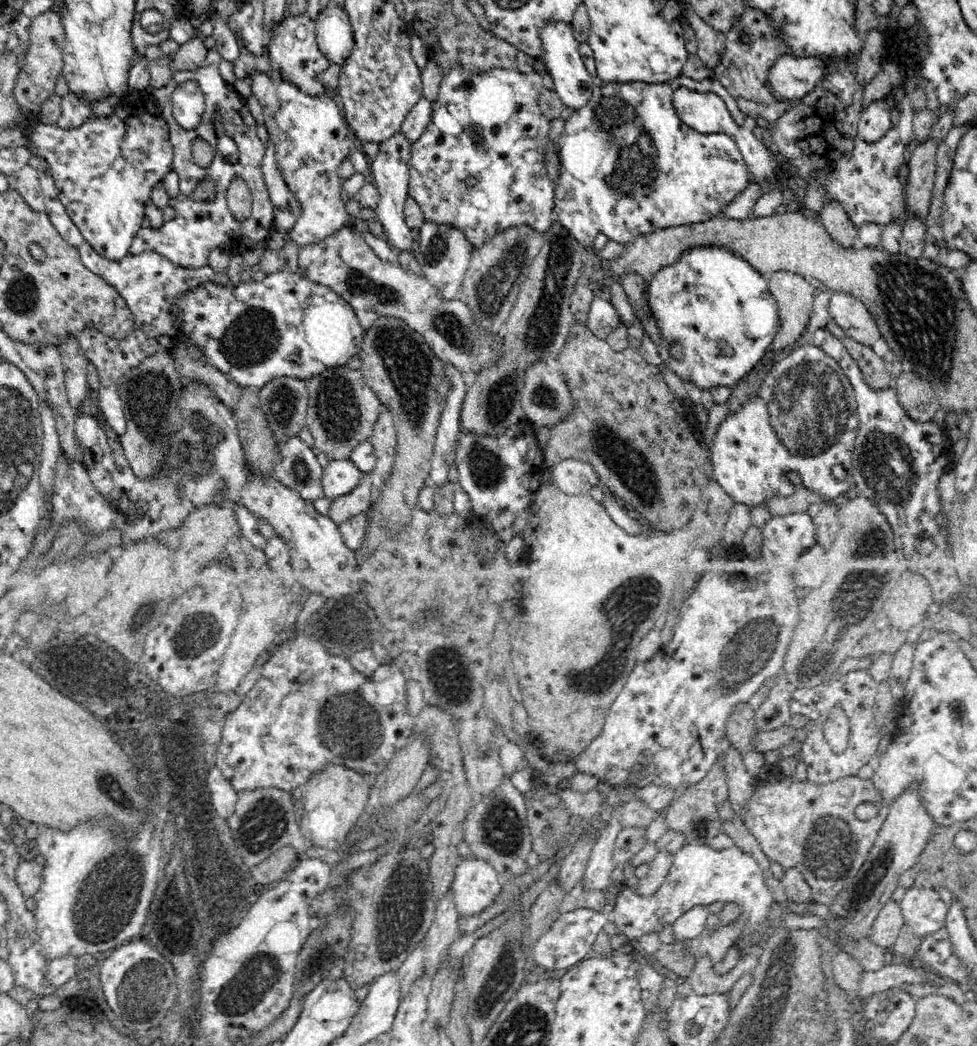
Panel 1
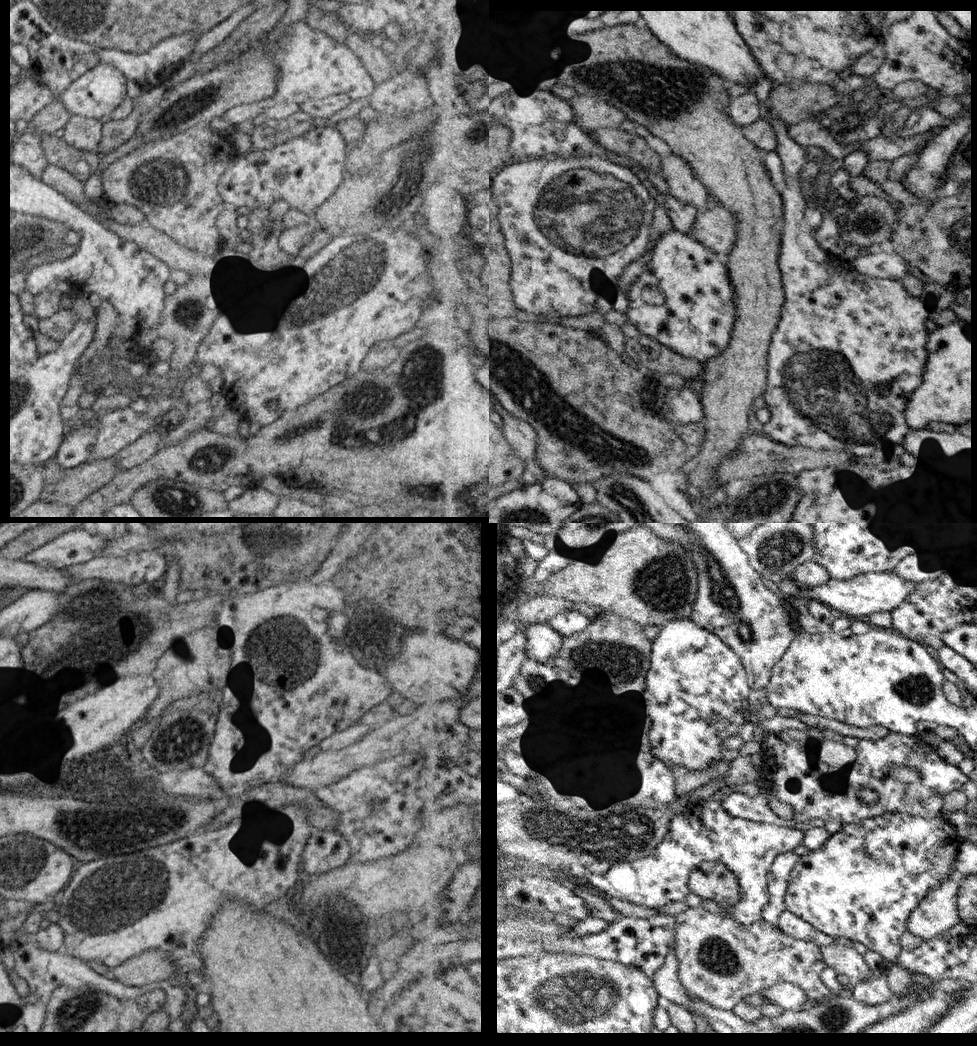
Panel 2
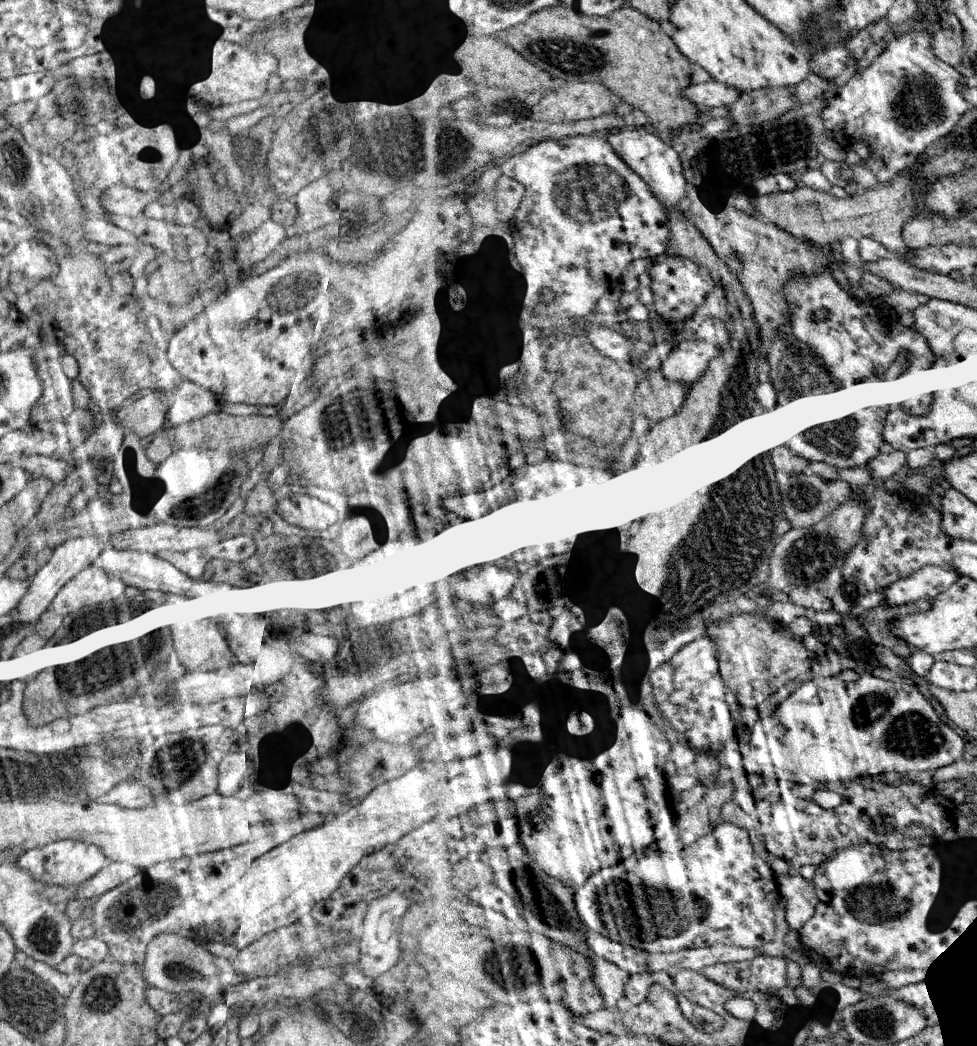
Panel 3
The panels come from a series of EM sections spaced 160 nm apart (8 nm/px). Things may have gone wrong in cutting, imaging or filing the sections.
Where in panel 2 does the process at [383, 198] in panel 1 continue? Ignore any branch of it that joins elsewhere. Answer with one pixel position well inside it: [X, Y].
[873, 593]

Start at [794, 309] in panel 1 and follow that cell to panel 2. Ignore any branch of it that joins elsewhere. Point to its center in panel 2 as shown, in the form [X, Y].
[717, 229]

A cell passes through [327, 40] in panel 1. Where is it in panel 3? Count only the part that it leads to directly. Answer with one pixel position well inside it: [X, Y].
[948, 676]

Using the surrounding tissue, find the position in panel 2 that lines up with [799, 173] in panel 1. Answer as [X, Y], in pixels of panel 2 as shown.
[825, 215]

